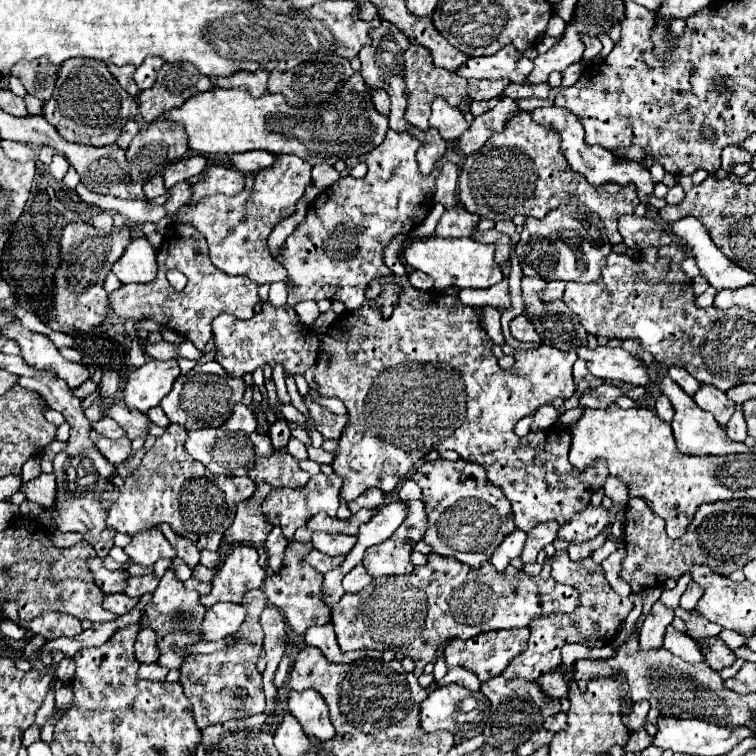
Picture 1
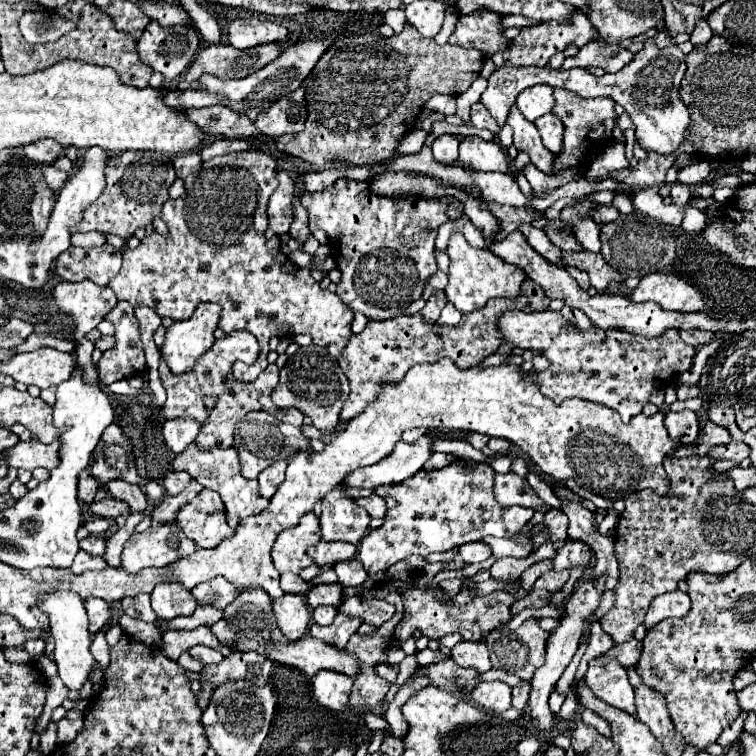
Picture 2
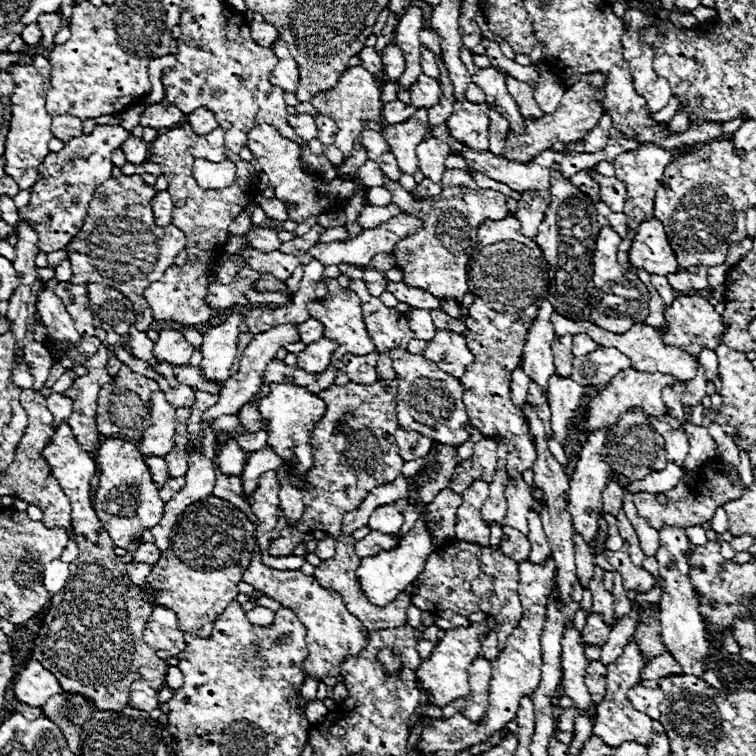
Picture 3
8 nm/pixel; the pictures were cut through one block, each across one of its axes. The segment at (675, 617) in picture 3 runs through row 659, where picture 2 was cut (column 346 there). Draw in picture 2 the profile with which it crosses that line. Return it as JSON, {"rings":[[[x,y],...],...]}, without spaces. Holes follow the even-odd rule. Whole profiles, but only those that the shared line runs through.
{"rings":[[[320,670],[320,674],[312,678],[312,694],[322,706],[330,710],[344,710],[348,706],[352,684],[354,680],[346,674],[332,672],[332,670]]]}

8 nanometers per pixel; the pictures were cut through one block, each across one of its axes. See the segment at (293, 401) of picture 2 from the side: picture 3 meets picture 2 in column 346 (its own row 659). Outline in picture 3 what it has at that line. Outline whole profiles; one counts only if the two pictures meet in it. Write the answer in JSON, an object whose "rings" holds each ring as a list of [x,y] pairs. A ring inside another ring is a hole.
{"rings":[[[382,648],[380,652],[378,652],[378,660],[386,666],[386,670],[390,672],[390,674],[398,674],[398,670],[400,670],[400,660],[390,652],[390,648]]]}

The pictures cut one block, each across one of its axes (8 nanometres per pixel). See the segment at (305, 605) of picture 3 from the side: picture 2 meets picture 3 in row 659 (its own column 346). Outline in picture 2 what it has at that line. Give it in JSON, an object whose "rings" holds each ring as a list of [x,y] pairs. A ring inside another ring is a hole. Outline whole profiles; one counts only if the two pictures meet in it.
{"rings":[[[246,150],[236,154],[226,154],[204,162],[200,174],[184,180],[186,194],[176,200],[168,200],[162,210],[162,218],[170,230],[168,238],[160,234],[146,236],[138,248],[124,252],[124,262],[120,272],[108,282],[118,300],[130,304],[146,304],[156,310],[158,316],[168,316],[172,320],[186,320],[192,316],[200,302],[218,302],[222,306],[220,330],[248,330],[256,336],[260,344],[258,360],[252,366],[234,364],[232,372],[242,382],[252,382],[266,370],[268,362],[268,340],[272,336],[292,336],[306,334],[320,348],[326,348],[330,356],[340,358],[344,346],[352,336],[354,312],[340,302],[336,294],[324,290],[306,268],[294,266],[294,262],[280,250],[278,238],[264,238],[268,226],[266,206],[270,194],[276,190],[276,160],[262,150]]]}

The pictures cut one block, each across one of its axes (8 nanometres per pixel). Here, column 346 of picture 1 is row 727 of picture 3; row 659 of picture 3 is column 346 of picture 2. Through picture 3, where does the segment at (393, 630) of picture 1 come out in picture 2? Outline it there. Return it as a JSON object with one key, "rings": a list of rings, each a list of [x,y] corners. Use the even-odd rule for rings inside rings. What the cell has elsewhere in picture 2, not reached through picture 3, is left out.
{"rings":[[[338,614],[330,626],[312,624],[310,636],[312,638],[320,638],[320,640],[324,640],[324,642],[340,648],[340,650],[344,650],[348,638],[358,630],[360,624],[362,624],[360,618],[344,618],[342,614]]]}

